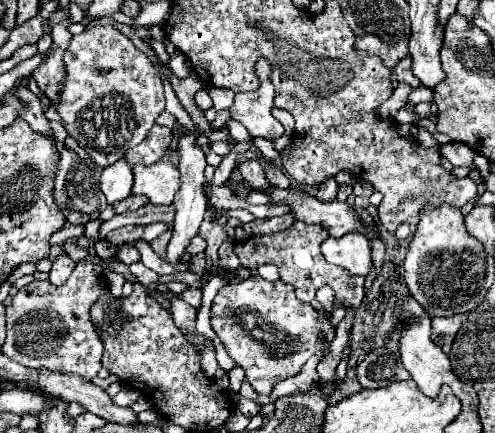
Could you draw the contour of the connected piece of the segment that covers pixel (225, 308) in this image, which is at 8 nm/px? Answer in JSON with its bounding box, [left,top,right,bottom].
[210,275,334,395]

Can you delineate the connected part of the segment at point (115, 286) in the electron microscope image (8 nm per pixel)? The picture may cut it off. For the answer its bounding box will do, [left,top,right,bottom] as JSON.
[105,272,126,297]

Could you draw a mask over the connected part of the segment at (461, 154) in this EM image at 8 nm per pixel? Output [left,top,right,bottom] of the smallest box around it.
[440,143,472,167]

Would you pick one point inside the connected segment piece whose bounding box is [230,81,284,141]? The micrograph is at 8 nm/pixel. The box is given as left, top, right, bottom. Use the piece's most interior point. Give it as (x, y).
(252, 109)

